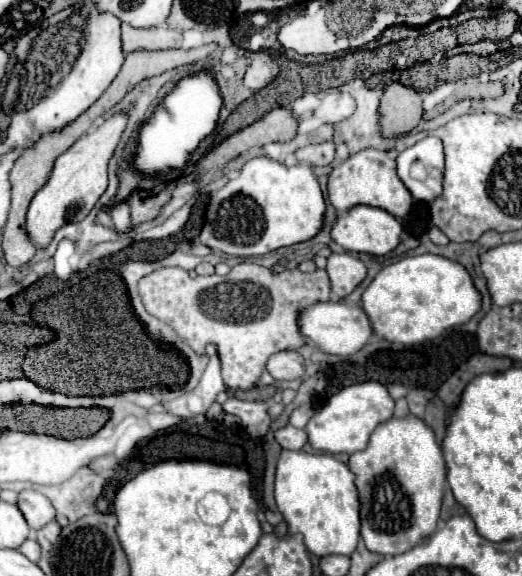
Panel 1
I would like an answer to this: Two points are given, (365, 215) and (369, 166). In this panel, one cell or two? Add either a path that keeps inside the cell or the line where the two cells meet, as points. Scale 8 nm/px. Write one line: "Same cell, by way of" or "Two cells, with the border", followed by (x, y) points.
Two cells, with the border (337, 214), (347, 213), (353, 206), (364, 204), (386, 210), (389, 214), (395, 216), (398, 221), (403, 222)

